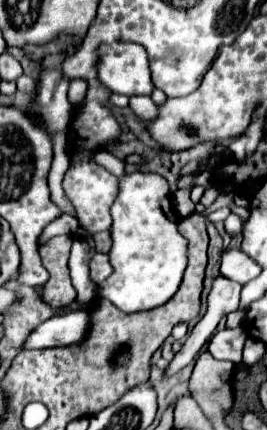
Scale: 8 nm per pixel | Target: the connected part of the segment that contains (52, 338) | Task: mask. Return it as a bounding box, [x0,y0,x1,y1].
[26,312,90,350]

